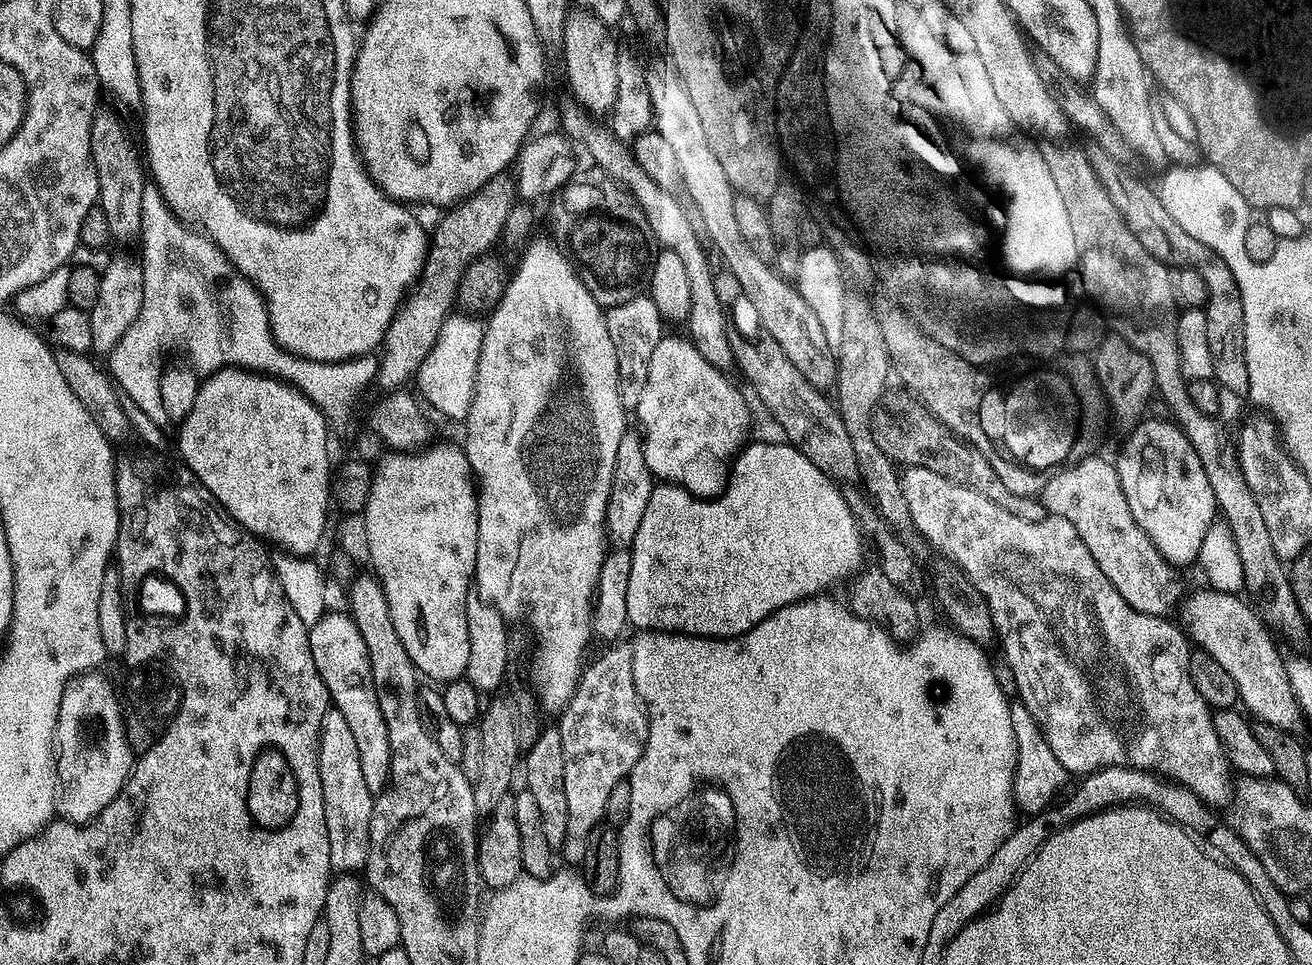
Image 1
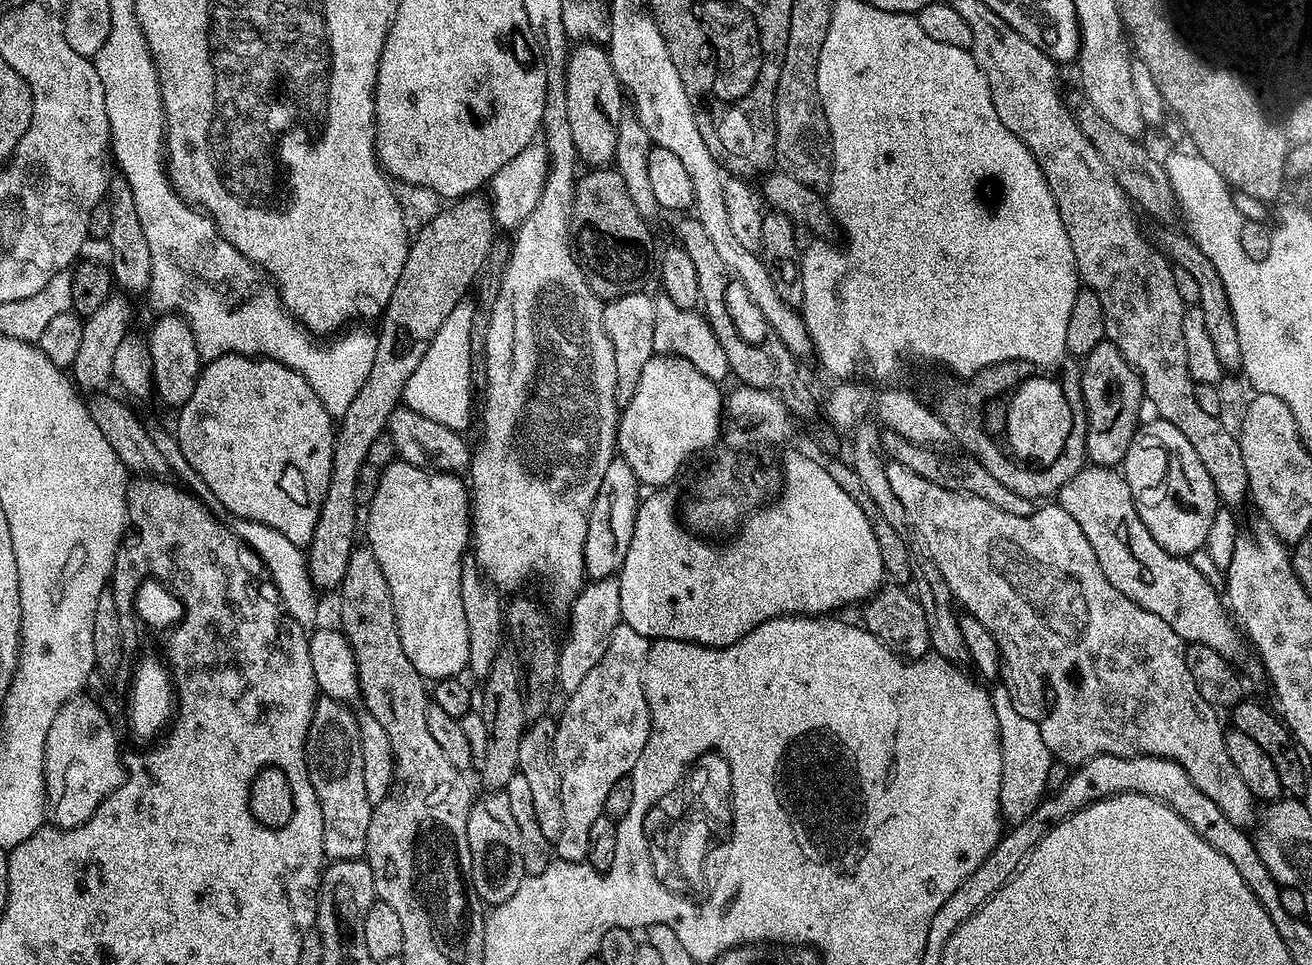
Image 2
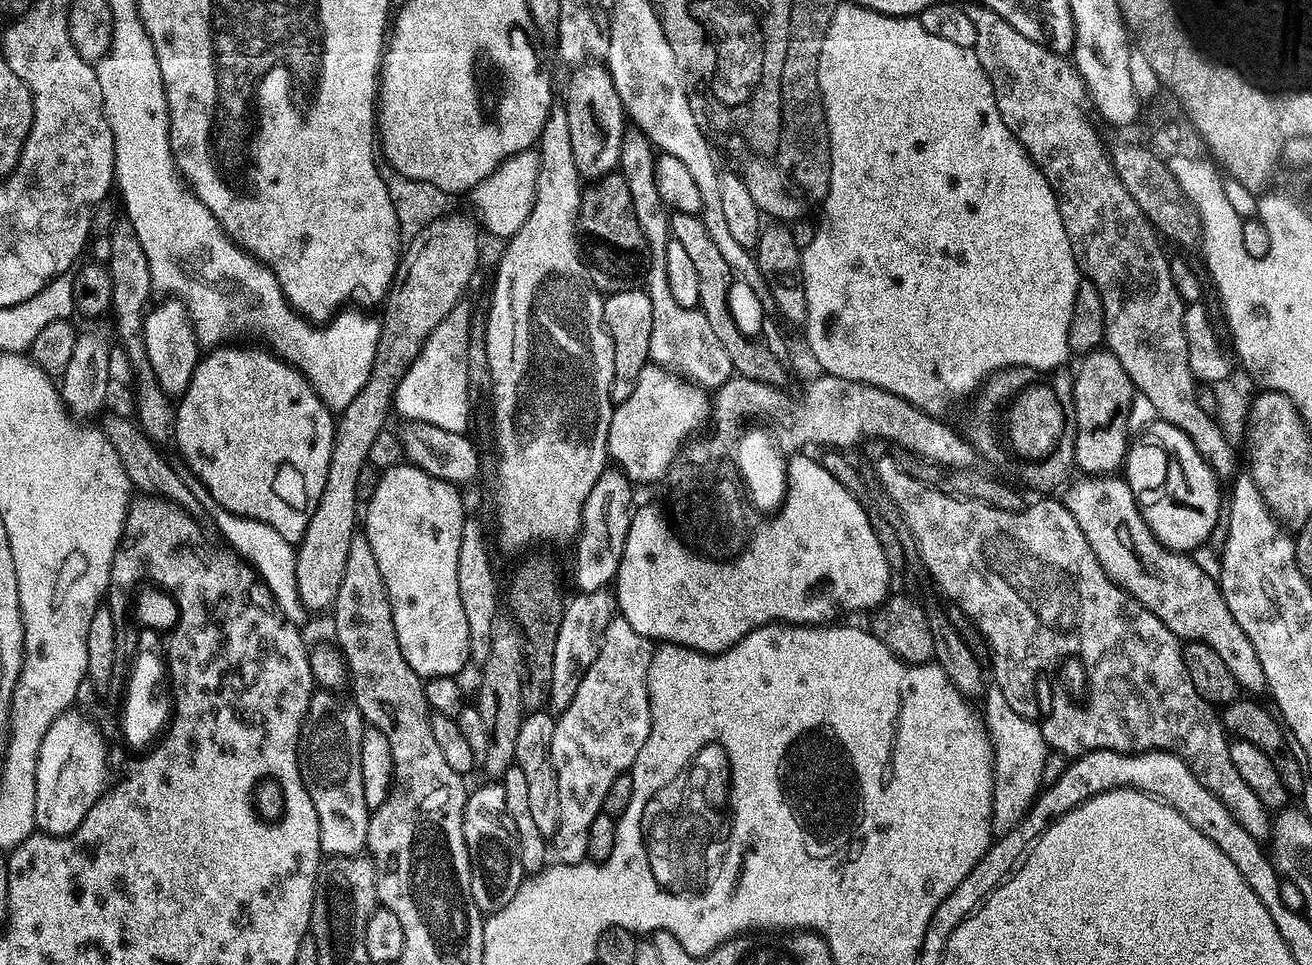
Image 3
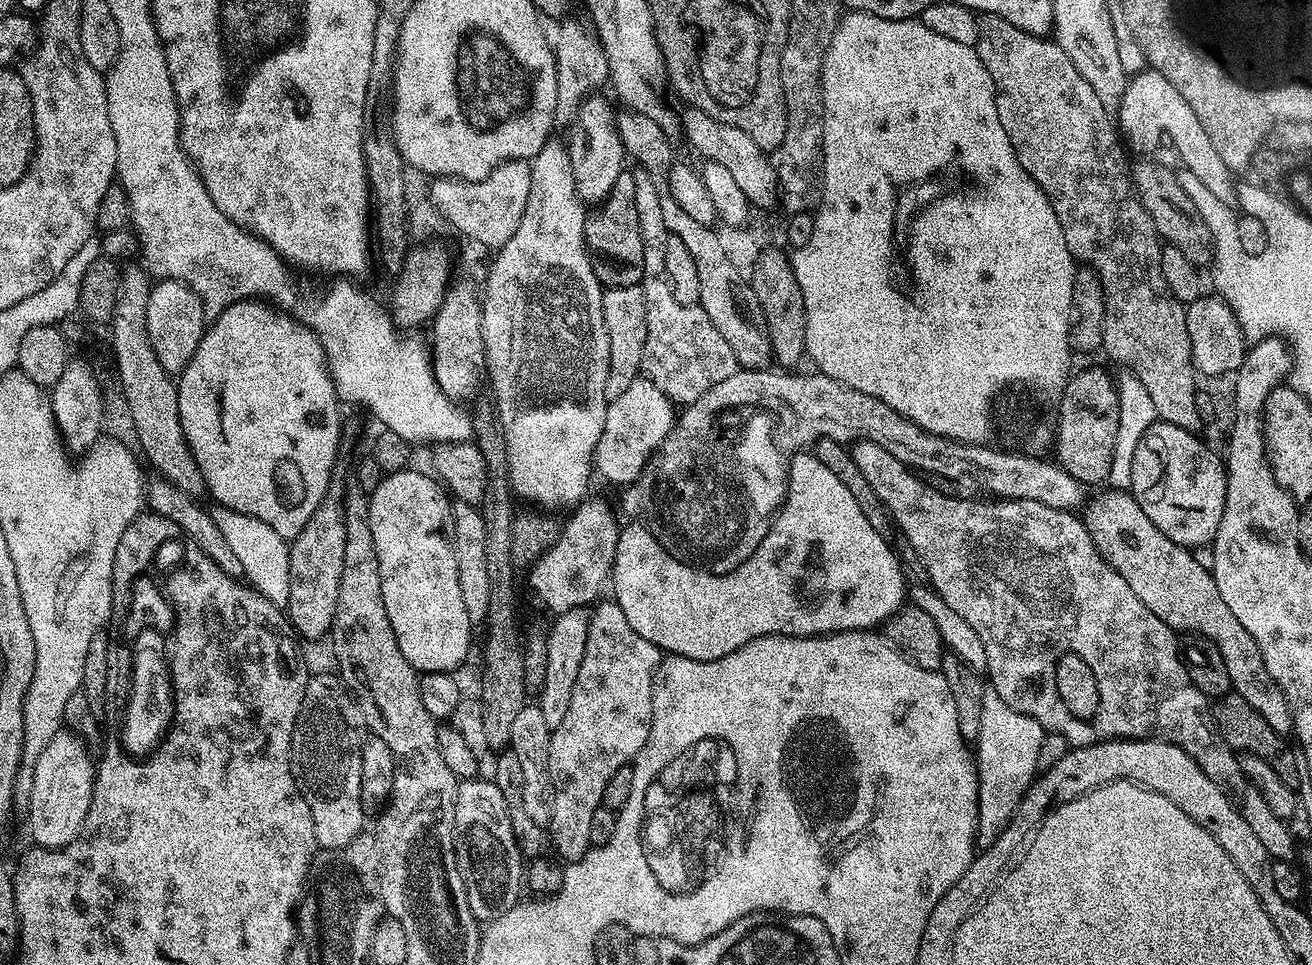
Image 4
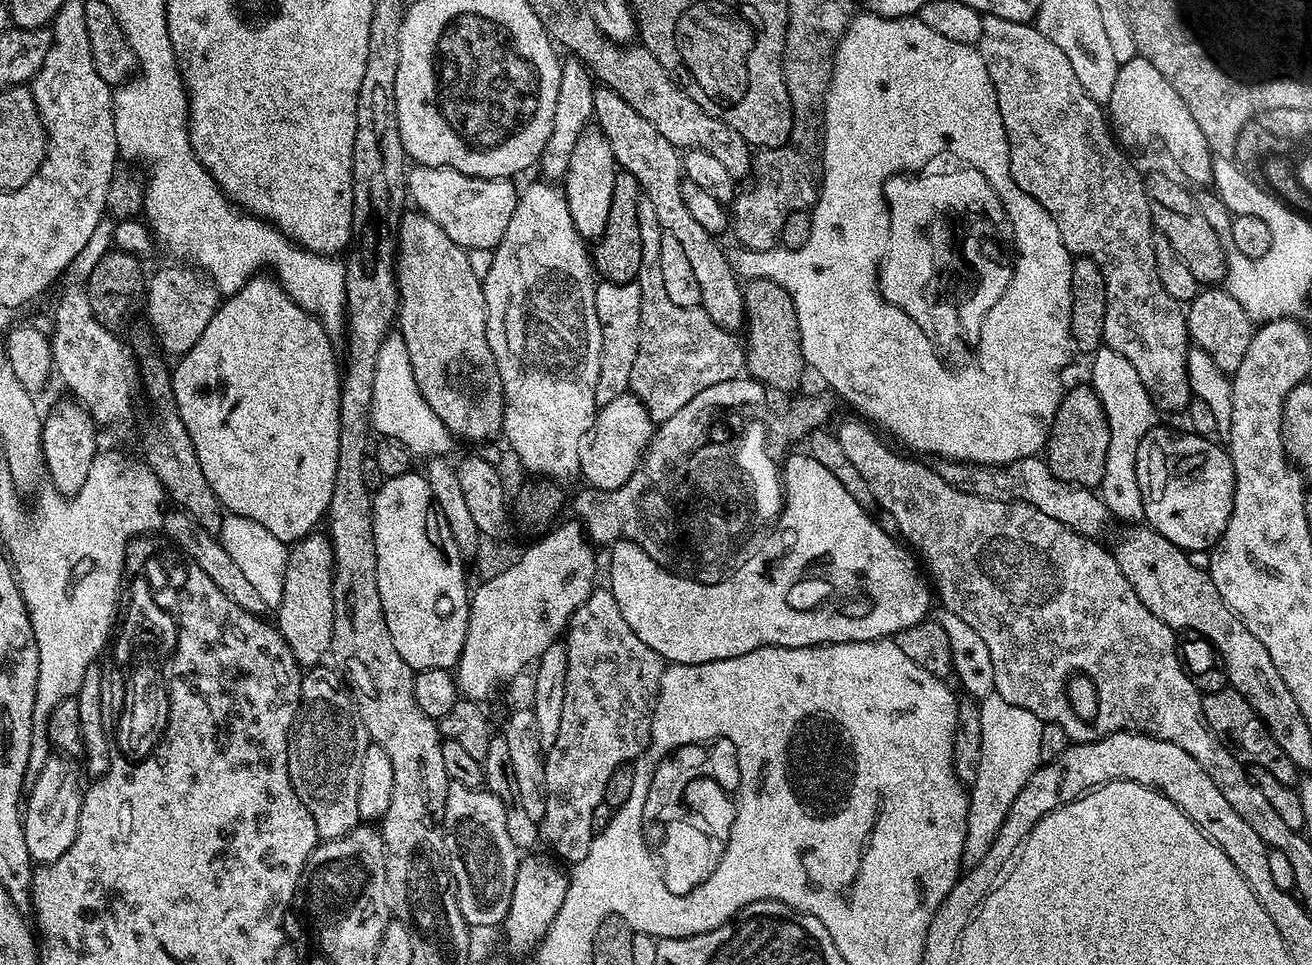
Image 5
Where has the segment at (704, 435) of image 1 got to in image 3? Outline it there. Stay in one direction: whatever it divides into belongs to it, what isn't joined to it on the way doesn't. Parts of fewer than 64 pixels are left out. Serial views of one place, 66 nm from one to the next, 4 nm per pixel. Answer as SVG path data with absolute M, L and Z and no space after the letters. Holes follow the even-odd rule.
M654 363L638 374L638 382L626 402L615 405L608 431L611 463L637 484L651 484L669 463L672 449L677 451L703 423L710 400L703 391L675 378Z

